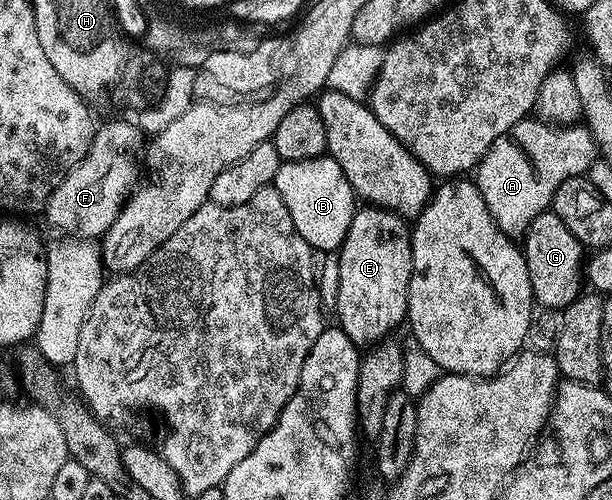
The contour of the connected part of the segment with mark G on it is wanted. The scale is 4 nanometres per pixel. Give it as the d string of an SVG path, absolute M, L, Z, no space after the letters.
M554 212L537 216L537 220L533 220L533 224L527 230L521 249L523 257L527 259L529 280L538 305L562 312L569 304L578 300L585 286L585 247L565 226L565 220L561 220L561 216Z

